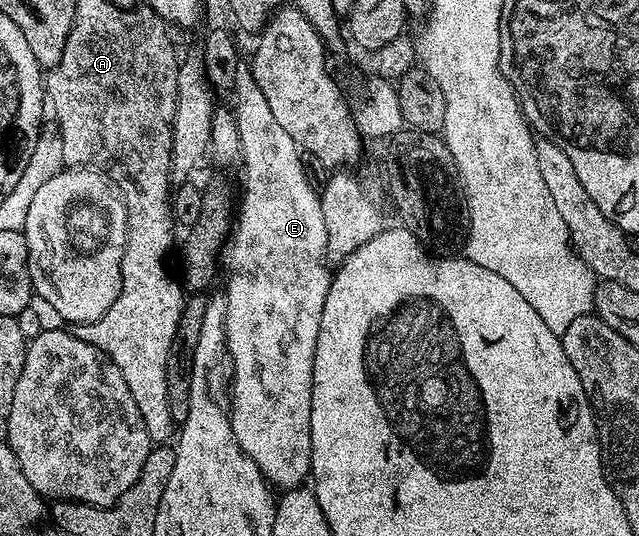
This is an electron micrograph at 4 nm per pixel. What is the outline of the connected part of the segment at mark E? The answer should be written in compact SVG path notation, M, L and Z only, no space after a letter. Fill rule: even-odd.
M241 61L236 68L236 81L232 90L234 96L234 104L232 110L234 113L234 120L238 126L238 136L240 137L240 145L238 150L240 152L240 164L242 163L242 187L246 192L242 195L242 213L237 214L236 228L232 233L232 242L228 247L228 255L230 251L230 280L226 283L224 294L226 296L226 340L228 341L228 349L230 350L230 366L232 368L232 406L230 409L230 424L232 425L232 433L236 437L236 441L240 445L240 449L248 457L252 457L252 461L256 461L256 469L260 469L260 473L266 478L266 482L270 484L271 488L279 489L283 492L292 491L295 487L301 487L310 479L310 466L312 465L312 369L314 368L314 358L316 357L316 337L320 337L320 313L324 313L324 301L328 297L328 289L330 288L330 280L332 278L331 268L328 266L324 256L326 253L326 242L328 241L328 233L324 230L324 213L320 213L320 195L312 185L306 180L304 165L301 164L300 148L292 141L292 137L288 134L281 125L276 121L276 116L272 113L272 108L268 105L268 100L264 97L264 93L260 93L260 85L256 85L254 74L250 68L249 62Z

